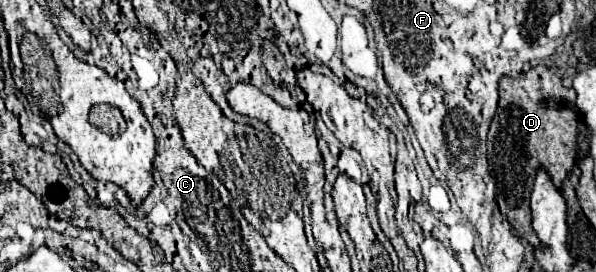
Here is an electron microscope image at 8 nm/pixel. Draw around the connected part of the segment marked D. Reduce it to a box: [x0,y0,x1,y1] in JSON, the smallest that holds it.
[487,65,577,247]

